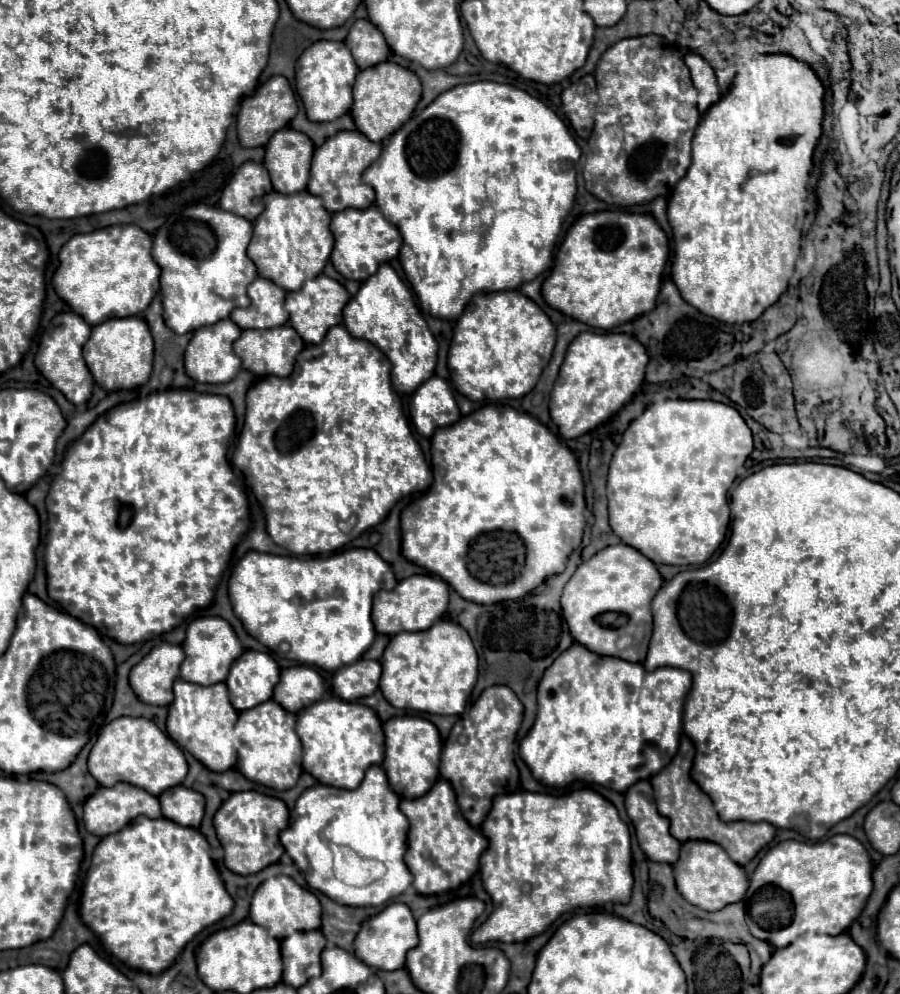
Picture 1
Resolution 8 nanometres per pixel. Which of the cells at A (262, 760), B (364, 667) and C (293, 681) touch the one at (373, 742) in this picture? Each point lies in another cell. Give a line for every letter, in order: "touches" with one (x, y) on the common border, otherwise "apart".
A: touches (300, 742)
B: touches (343, 699)
C: touches (311, 703)

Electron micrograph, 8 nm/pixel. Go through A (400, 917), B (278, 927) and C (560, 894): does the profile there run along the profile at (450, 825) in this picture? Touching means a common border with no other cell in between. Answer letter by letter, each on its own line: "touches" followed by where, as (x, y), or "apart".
A: apart
B: apart
C: touches (484, 851)

